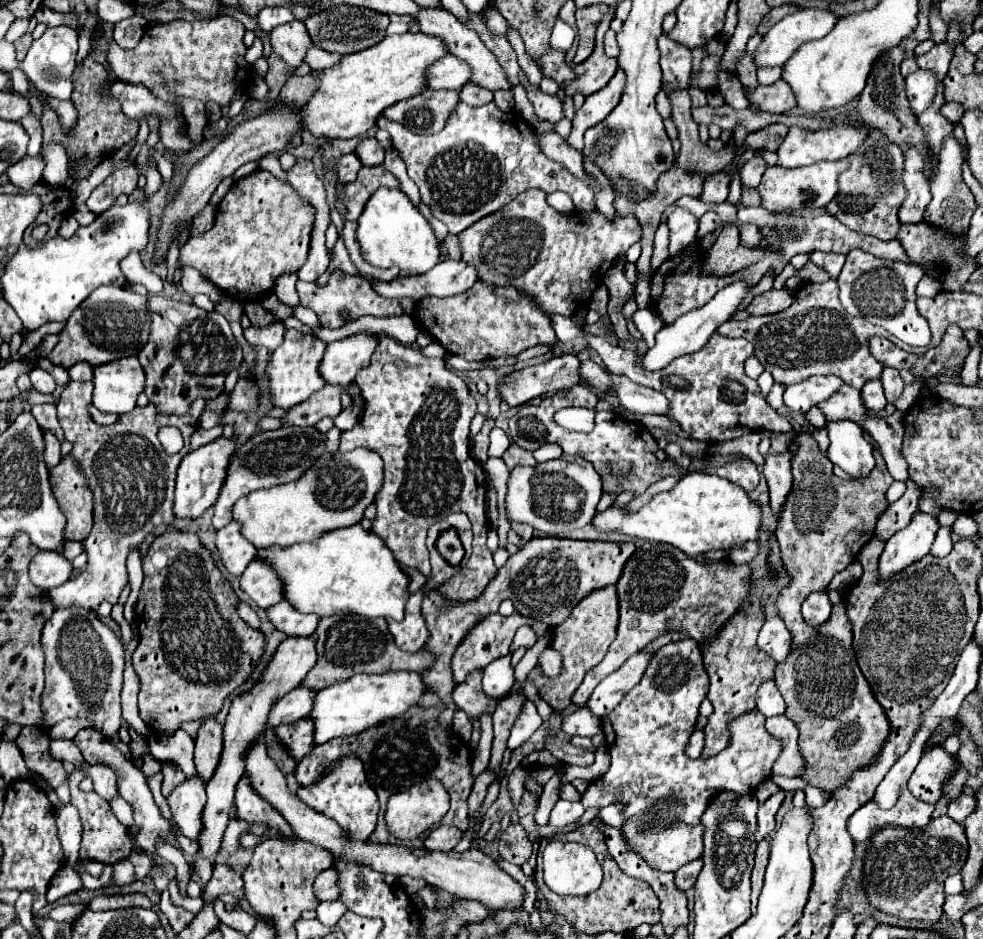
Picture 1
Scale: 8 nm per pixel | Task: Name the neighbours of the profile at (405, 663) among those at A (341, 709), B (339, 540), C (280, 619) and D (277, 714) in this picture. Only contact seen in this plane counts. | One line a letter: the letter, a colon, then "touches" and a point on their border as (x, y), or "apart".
A: touches (368, 673)
B: touches (356, 614)
C: touches (316, 627)
D: touches (306, 688)

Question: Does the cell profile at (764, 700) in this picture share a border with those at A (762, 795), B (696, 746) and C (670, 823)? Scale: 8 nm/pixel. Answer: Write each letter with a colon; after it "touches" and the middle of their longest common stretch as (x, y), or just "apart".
A: apart
B: apart
C: touches (761, 712)

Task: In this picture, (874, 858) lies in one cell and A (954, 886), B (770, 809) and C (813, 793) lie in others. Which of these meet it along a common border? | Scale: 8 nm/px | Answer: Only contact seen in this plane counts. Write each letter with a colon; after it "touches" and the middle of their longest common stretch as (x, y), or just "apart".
A: touches (945, 880)
B: apart
C: apart

